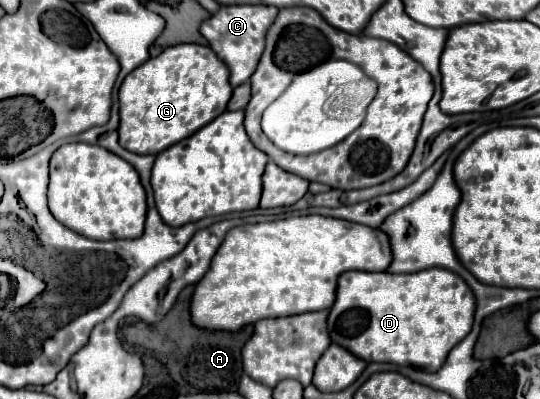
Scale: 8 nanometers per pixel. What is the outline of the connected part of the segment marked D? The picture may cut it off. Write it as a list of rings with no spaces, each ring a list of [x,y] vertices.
[[[433,267],[419,273],[345,271],[339,275],[337,299],[329,313],[329,333],[335,343],[363,361],[413,365],[439,371],[449,351],[471,333],[475,295],[459,275]]]

